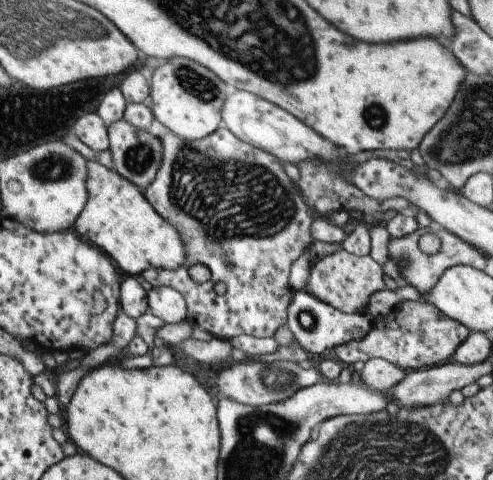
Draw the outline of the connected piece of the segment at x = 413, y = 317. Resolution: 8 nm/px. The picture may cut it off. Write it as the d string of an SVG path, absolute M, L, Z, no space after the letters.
M410 297L400 302L388 316L374 316L372 326L366 338L336 346L332 354L346 364L380 357L406 372L415 371L450 362L456 348L471 332L467 326L441 313L433 304Z

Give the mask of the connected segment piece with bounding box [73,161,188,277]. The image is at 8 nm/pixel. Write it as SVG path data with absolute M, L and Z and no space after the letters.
M88 161L88 202L74 223L73 230L92 245L104 250L116 266L132 277L148 268L176 270L184 266L188 254L176 226L166 222L132 182L99 162Z

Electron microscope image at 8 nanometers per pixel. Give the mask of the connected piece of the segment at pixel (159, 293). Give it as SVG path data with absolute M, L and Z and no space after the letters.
M170 286L152 287L147 292L149 311L168 324L178 324L187 318L184 295Z

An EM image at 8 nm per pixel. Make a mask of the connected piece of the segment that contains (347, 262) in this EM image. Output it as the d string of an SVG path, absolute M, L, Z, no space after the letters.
M342 249L339 252L326 256L312 265L310 278L302 288L314 298L332 305L336 310L346 314L365 312L368 298L386 289L382 267L370 255L356 256Z

